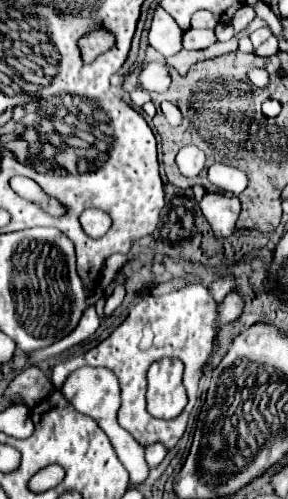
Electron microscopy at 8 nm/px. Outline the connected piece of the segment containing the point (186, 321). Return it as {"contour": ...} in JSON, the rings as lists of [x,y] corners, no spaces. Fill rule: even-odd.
{"contour":[[[201,283],[189,285],[187,289],[167,293],[161,297],[141,297],[131,307],[131,313],[127,315],[127,319],[107,337],[107,341],[101,341],[97,347],[87,351],[83,357],[75,357],[75,359],[69,359],[65,363],[57,363],[53,367],[51,381],[55,383],[55,387],[61,387],[65,383],[65,379],[71,375],[71,371],[75,371],[83,365],[111,369],[117,375],[119,387],[121,387],[119,425],[125,427],[127,431],[131,431],[131,435],[139,443],[143,443],[145,447],[151,443],[165,443],[165,447],[171,449],[185,433],[189,413],[191,413],[195,399],[197,399],[197,385],[199,385],[199,379],[203,373],[203,365],[213,349],[215,327],[235,321],[241,315],[241,309],[243,309],[243,301],[237,293],[227,295],[225,303],[217,305],[213,301],[211,293],[207,291],[207,287],[203,287]],[[179,311],[181,311],[181,321],[177,321]],[[223,317],[225,317],[225,321],[223,321]],[[161,357],[177,357],[185,365],[183,383],[185,383],[189,401],[187,401],[185,409],[181,411],[181,415],[177,419],[171,419],[171,421],[149,419],[149,413],[145,407],[147,369],[153,361],[157,361]]]}

